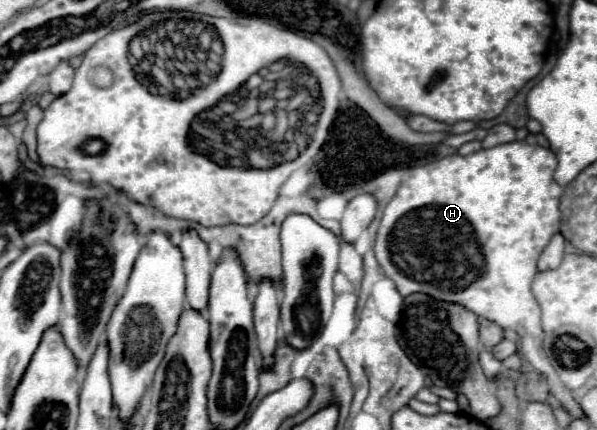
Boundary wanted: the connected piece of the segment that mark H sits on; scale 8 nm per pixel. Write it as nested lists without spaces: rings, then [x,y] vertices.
[[[519,140],[469,156],[453,154],[439,162],[409,166],[395,198],[383,212],[375,240],[377,262],[385,276],[397,284],[401,296],[423,292],[445,302],[461,302],[479,318],[515,330],[521,336],[521,354],[549,380],[549,384],[555,382],[557,374],[543,350],[541,310],[531,294],[531,282],[537,274],[539,254],[549,244],[551,236],[559,232],[559,198],[563,188],[553,180],[555,166],[557,162],[551,150]]]

